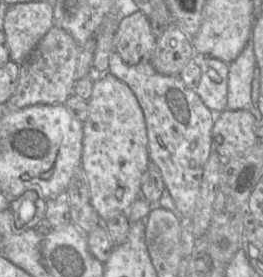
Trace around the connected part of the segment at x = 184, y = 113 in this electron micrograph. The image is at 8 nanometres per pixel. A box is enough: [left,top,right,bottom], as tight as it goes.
[109,52,215,219]

